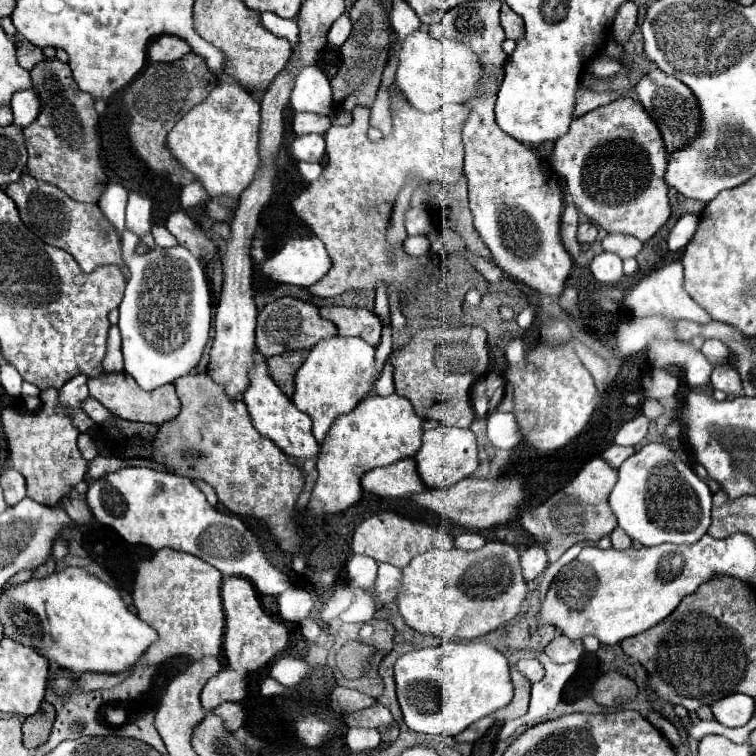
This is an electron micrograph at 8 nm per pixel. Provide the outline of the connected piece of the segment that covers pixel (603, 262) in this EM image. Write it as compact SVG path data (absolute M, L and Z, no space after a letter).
M600 253L592 259L590 271L596 281L604 285L616 285L624 273L622 273L622 261L614 253Z

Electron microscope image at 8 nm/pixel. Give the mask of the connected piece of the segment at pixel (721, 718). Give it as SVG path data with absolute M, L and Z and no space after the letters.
M734 693L724 699L718 699L710 705L710 709L718 723L726 727L740 727L748 723L748 719L754 715L754 699L742 693Z

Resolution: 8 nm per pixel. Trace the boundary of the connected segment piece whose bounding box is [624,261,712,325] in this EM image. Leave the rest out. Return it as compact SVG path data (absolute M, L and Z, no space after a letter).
M674 261L668 263L656 271L652 271L648 277L644 277L638 285L632 287L632 291L624 297L624 305L632 311L634 317L666 317L672 321L688 319L694 323L710 323L712 317L684 291L684 275L682 275L682 263Z

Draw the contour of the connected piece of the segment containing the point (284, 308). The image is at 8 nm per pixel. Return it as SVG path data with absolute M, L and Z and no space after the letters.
M282 297L272 303L268 303L260 313L258 313L258 325L256 325L256 351L262 357L272 357L280 355L286 351L296 351L296 349L312 349L320 339L334 337L336 335L336 325L322 319L318 315L318 307L312 303L304 303L300 299L292 297Z

